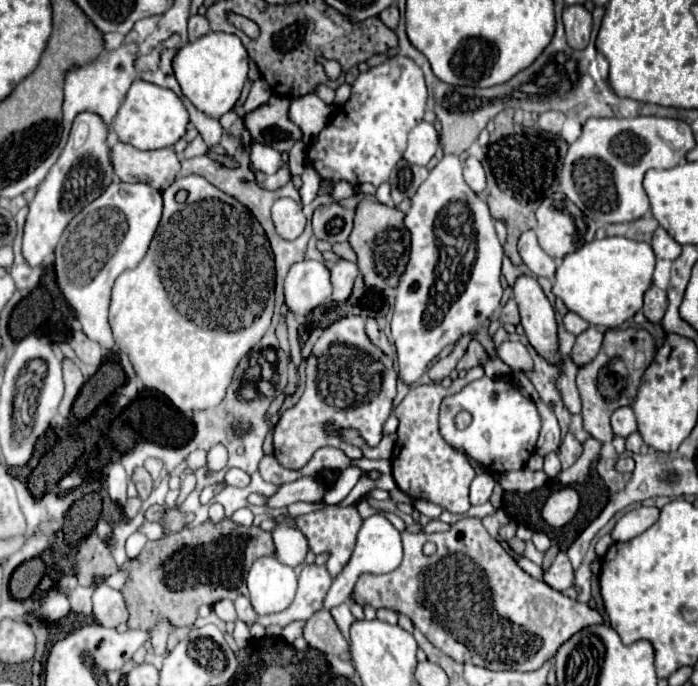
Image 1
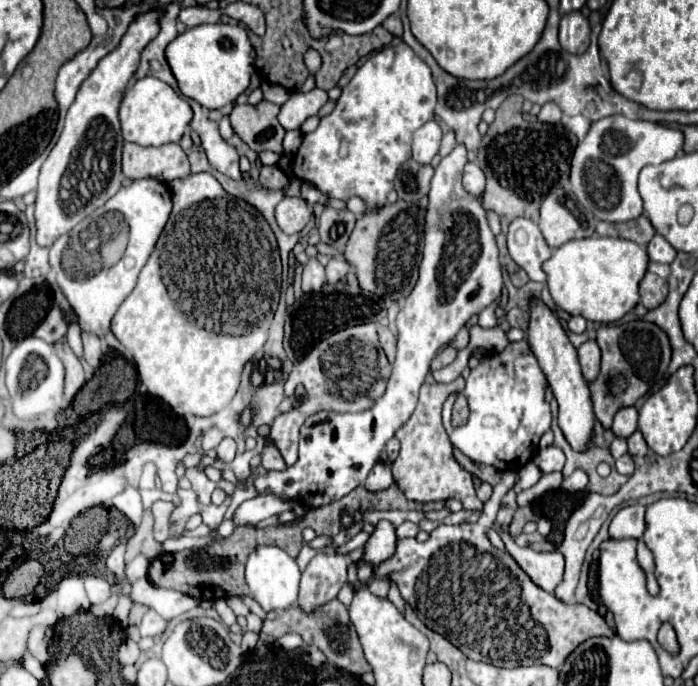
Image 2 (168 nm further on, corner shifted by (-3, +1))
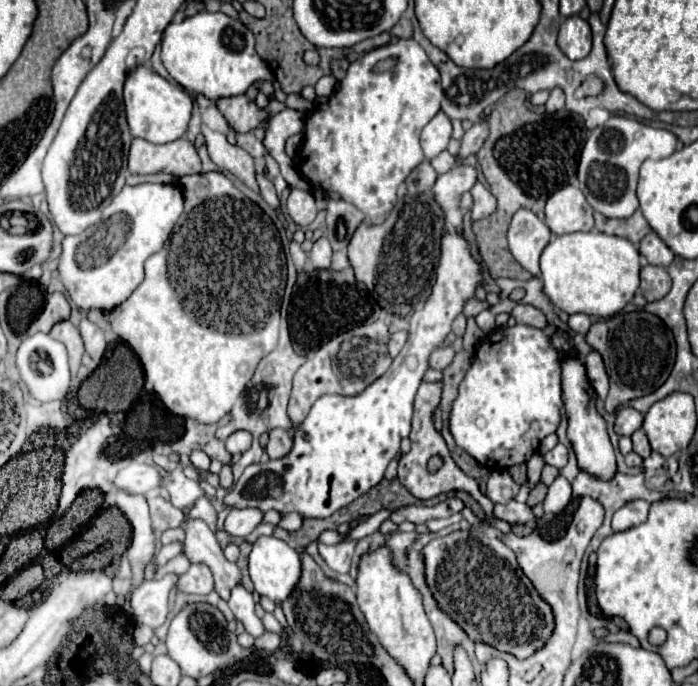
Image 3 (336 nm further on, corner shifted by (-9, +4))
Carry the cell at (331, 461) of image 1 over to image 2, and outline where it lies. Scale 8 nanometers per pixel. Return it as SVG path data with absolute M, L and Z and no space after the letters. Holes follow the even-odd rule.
M266 443L262 449L262 467L266 471L282 471L286 467L278 447L274 443Z

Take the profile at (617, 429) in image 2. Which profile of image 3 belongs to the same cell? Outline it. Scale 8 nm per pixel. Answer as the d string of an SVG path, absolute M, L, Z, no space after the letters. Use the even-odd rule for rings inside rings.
M630 406L628 408L620 408L616 412L614 430L616 430L618 436L632 436L642 426L642 422L644 422L644 416L638 410L634 410Z

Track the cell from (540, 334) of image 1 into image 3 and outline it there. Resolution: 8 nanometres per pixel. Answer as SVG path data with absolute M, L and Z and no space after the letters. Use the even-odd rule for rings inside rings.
M552 328L552 330L554 330L550 334L552 346L562 354L562 358L560 358L562 400L564 400L564 410L568 416L568 440L572 442L572 448L576 452L580 468L600 480L608 480L616 474L616 458L614 458L614 448L610 444L608 432L606 432L606 422L596 410L596 396L594 396L594 390L590 388L584 360L580 356L576 356L574 340L564 330L560 330L560 328Z

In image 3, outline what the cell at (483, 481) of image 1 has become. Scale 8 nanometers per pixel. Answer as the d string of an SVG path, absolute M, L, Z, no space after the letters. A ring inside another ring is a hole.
M494 470L488 480L488 486L486 486L486 496L494 504L506 504L516 498L518 490L520 490L520 486L512 480L512 476L506 470Z

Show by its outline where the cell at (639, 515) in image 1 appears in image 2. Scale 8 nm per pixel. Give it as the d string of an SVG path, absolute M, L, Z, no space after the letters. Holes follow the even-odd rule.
M628 505L622 507L614 519L610 521L610 537L612 539L624 539L624 537L634 537L640 539L646 523L644 523L644 505Z

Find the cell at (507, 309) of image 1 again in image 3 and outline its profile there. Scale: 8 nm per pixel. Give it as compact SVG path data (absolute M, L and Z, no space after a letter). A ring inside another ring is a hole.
M516 304L516 308L512 310L512 316L516 318L518 324L526 324L526 326L534 326L534 328L546 328L546 316L528 304Z

